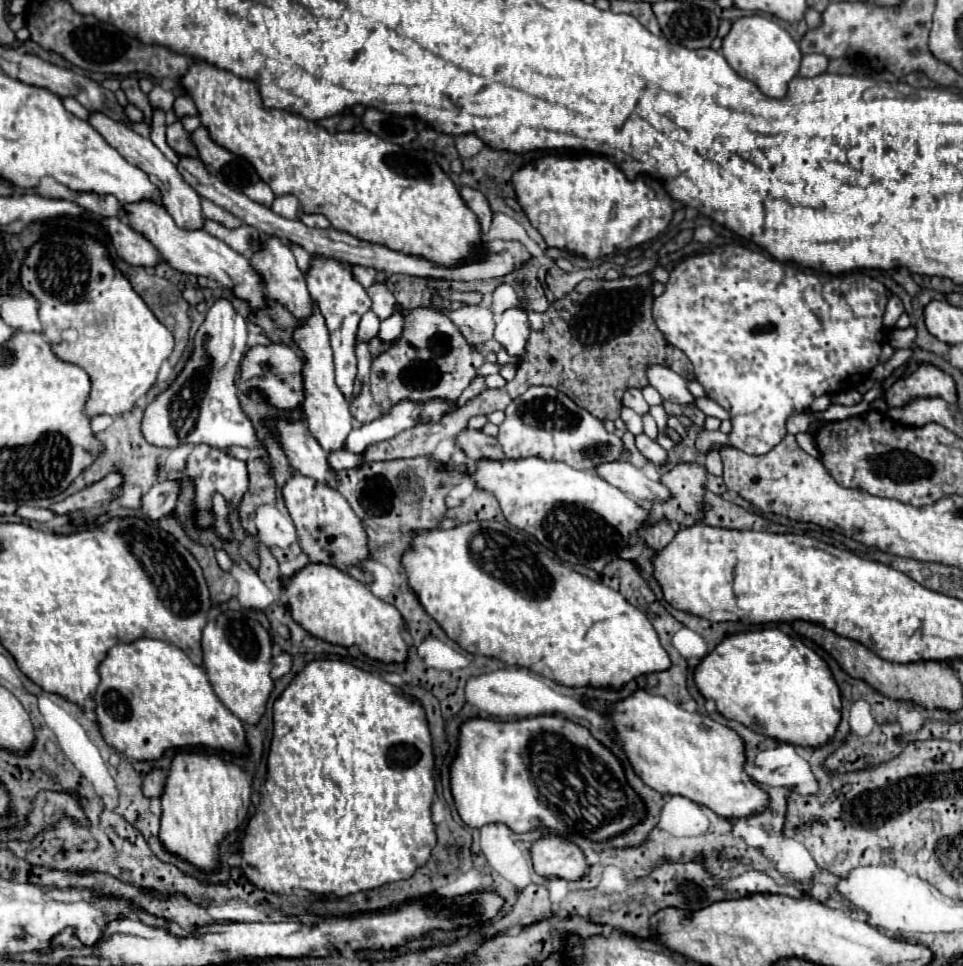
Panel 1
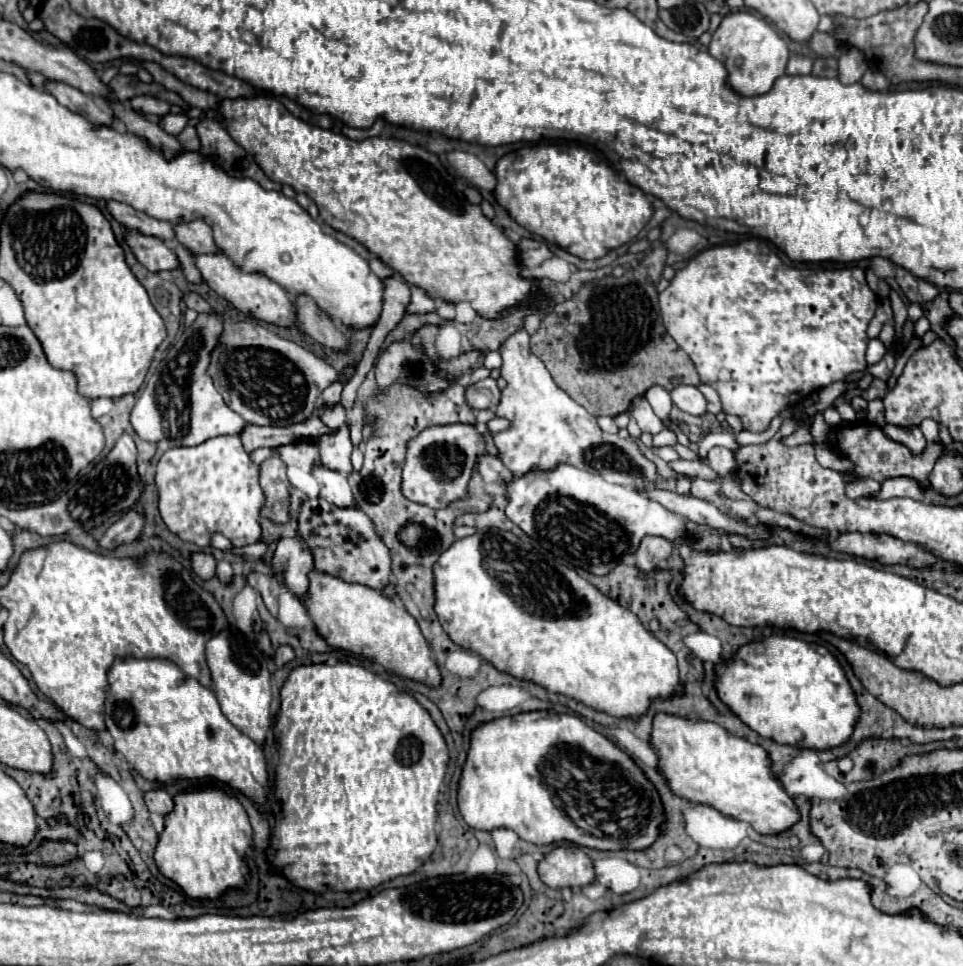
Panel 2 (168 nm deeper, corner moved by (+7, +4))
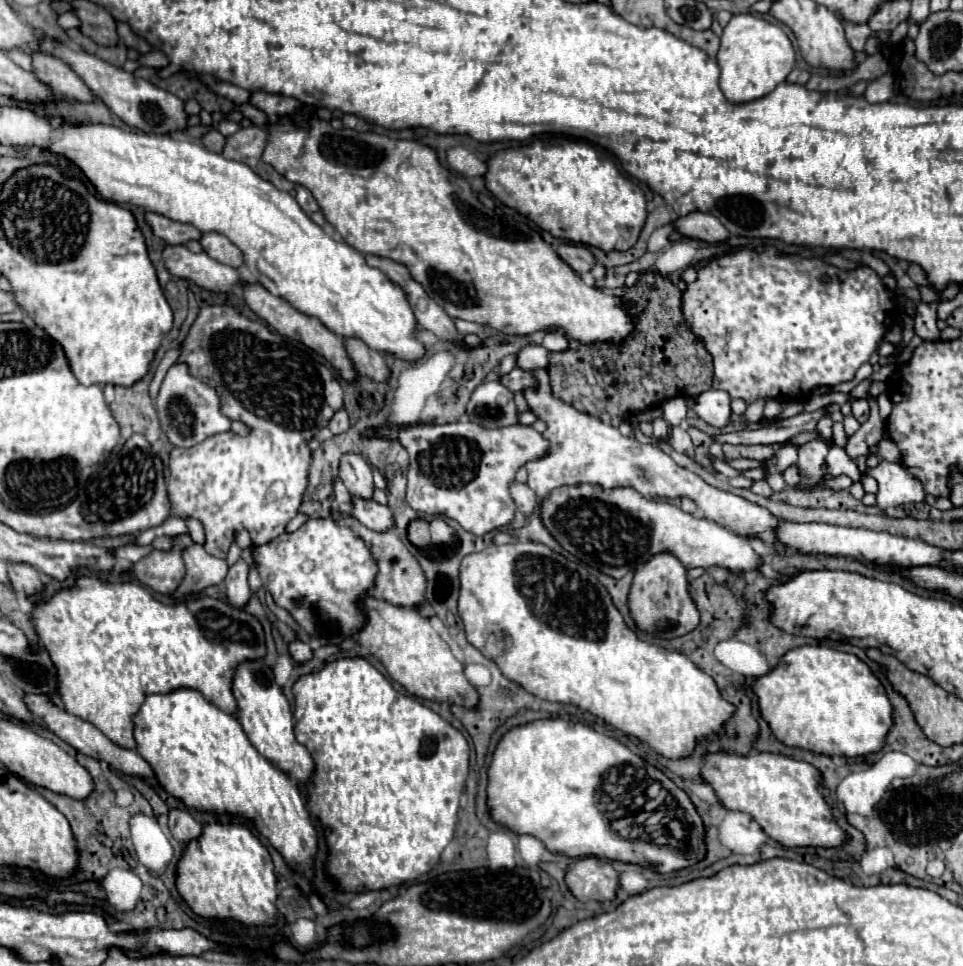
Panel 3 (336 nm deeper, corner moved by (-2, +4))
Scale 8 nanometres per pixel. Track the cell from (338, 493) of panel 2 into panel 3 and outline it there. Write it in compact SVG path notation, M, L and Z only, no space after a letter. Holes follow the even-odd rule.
M354 499L352 501L352 515L368 529L372 531L390 531L394 529L392 513L388 507L376 503L376 501L364 501L364 499Z

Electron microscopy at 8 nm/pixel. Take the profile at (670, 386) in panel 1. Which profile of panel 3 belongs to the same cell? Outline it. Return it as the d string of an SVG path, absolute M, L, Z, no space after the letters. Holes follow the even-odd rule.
M724 391L702 393L694 407L700 419L710 423L712 427L726 427L730 423L730 397Z

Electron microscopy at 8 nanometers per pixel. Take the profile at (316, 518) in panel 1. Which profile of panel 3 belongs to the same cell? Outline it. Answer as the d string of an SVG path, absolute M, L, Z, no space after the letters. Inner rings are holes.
M334 511L332 513L336 519L344 517L346 523L366 541L368 549L372 551L376 563L378 563L378 575L376 575L376 583L370 589L372 597L376 597L378 601L388 601L392 605L398 607L408 607L408 609L416 609L418 605L424 603L424 589L426 589L426 577L424 571L420 569L420 563L416 561L416 557L412 557L412 553L408 553L408 549L404 547L404 543L400 541L400 537L396 535L396 531L386 531L386 533L376 533L366 529L360 521L352 519L350 515L342 513L342 511Z

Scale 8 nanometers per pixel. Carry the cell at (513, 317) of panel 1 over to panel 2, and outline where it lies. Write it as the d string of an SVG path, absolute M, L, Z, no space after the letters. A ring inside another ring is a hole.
M523 327L503 341L499 353L503 359L501 377L505 377L507 387L501 391L495 415L509 419L511 427L495 433L493 441L499 449L499 459L515 477L525 475L531 467L551 469L557 463L567 463L589 473L597 473L609 483L625 485L637 491L655 485L659 479L655 465L643 457L631 439L621 439L619 435L601 431L597 417L587 413L585 407L575 403L555 385L545 365L531 353L529 335Z

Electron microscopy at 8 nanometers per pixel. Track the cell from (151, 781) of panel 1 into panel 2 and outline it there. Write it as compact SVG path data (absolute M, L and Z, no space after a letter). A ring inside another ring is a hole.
M163 787L153 789L153 791L145 791L143 799L145 799L145 805L149 807L149 811L155 811L159 815L165 815L165 813L169 813L173 809L171 795Z

